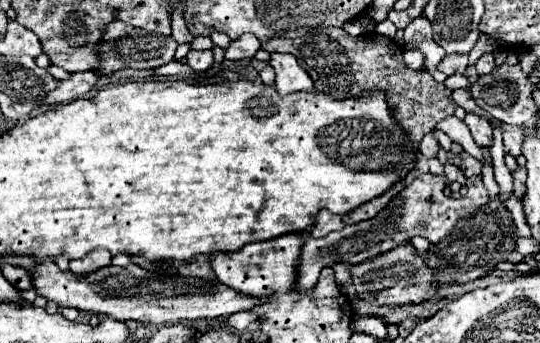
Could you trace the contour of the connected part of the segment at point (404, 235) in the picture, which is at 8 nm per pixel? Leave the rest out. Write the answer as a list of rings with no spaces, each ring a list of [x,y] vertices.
[[[431,173],[419,175],[377,217],[367,219],[357,225],[347,225],[345,229],[329,233],[323,239],[305,235],[305,241],[303,241],[301,253],[299,253],[299,263],[297,263],[299,275],[295,281],[295,289],[305,295],[305,293],[313,291],[323,267],[331,267],[335,263],[351,263],[351,265],[363,263],[379,253],[391,251],[393,247],[397,247],[405,241],[411,241],[411,237],[415,237],[415,235],[425,237],[429,243],[441,241],[443,237],[447,237],[451,233],[451,229],[455,227],[459,217],[473,213],[475,209],[483,207],[487,201],[489,201],[489,193],[487,193],[481,177],[469,177],[467,195],[463,195],[459,199],[451,199],[447,185],[445,185],[445,177],[437,177]]]

